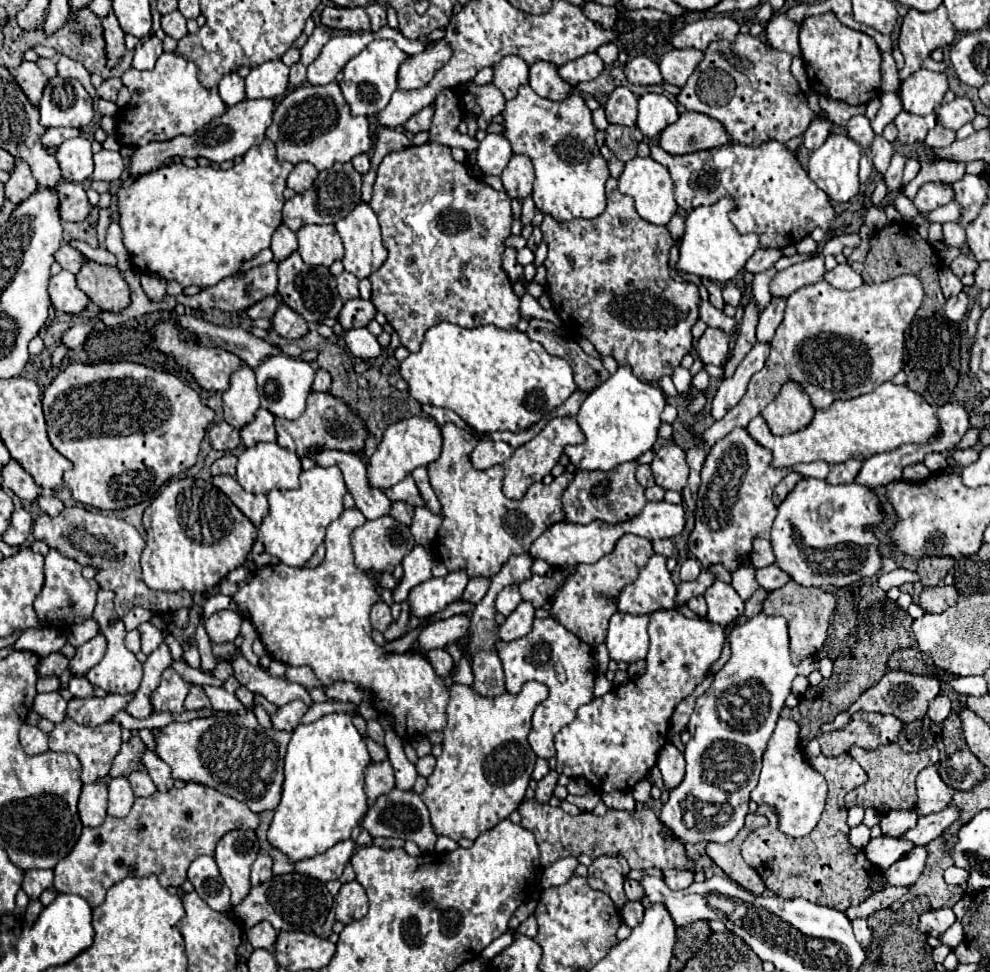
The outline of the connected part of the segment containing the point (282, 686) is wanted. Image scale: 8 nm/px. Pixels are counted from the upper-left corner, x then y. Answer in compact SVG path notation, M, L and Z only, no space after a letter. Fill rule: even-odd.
M241 638L235 640L235 648L237 648L237 654L233 654L233 656L231 654L217 656L215 660L217 662L229 662L233 666L235 678L239 680L241 686L245 686L253 694L265 696L275 706L285 706L291 700L303 700L307 706L313 704L311 696L307 694L307 690L303 686L289 682L285 676L273 678L263 668L253 666L251 662L247 662L245 656L241 654Z

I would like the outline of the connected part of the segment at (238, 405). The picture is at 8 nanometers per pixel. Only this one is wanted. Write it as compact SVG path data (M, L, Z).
M243 364L239 370L231 374L229 388L223 392L225 422L239 430L253 420L257 408L259 396L255 386L255 374L247 364Z

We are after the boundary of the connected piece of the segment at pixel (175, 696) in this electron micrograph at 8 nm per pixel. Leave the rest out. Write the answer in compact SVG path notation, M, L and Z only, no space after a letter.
M167 668L163 672L161 684L151 694L151 706L155 712L167 712L167 714L183 714L185 712L185 698L189 694L189 684L173 670Z

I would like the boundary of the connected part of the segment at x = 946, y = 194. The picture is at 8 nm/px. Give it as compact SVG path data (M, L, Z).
M937 182L937 184L925 184L917 192L915 206L917 206L919 212L929 212L929 210L935 210L939 206L949 204L951 200L955 200L951 186L945 184L945 182Z

